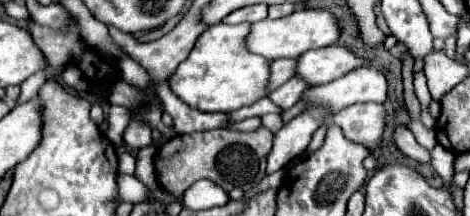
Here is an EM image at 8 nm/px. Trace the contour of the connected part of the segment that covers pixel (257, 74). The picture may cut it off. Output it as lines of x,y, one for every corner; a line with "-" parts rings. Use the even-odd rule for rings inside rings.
224,22
210,26
200,38
190,56
178,66
170,78
174,94
178,94
188,106
202,112
232,112
242,106
252,106
266,96
270,80
270,64
264,56
252,54
246,48
250,24
228,26

